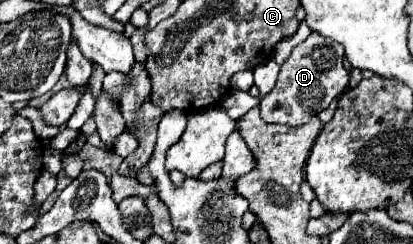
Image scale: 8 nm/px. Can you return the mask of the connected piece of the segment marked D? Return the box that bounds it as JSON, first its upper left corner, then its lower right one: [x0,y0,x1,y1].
[262,31,350,125]

